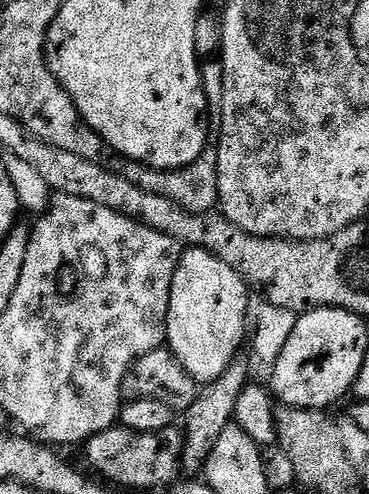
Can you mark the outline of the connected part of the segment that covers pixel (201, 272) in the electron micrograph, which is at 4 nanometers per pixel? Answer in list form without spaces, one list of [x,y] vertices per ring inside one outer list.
[[[187,249],[180,256],[169,295],[165,341],[176,359],[183,365],[184,371],[196,383],[215,382],[240,356],[239,348],[245,345],[245,338],[249,333],[247,293],[249,294],[249,286],[243,277],[237,275],[233,267],[221,263],[221,259],[217,259],[212,253],[206,253],[203,249]]]

